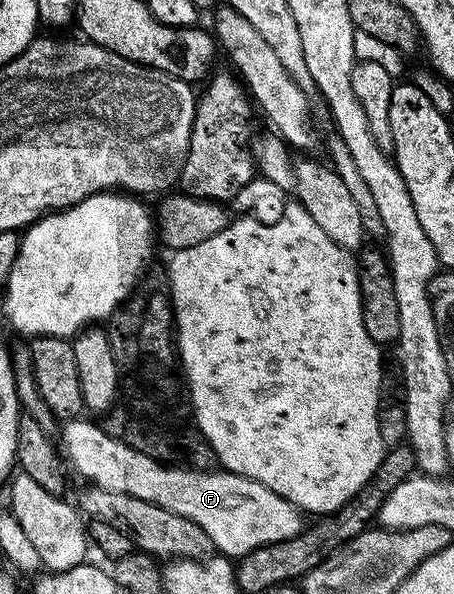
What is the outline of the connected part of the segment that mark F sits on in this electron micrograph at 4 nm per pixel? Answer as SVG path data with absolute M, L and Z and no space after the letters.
M86 418L68 421L59 436L59 448L67 461L68 467L78 472L92 487L103 490L115 490L123 494L131 494L135 498L143 498L143 502L151 502L155 506L163 506L163 510L171 510L171 514L179 514L195 526L203 530L203 534L218 553L230 558L240 558L259 547L267 547L271 543L279 543L295 538L303 529L303 513L287 498L279 498L275 490L267 490L259 482L246 476L224 470L202 470L200 468L168 468L160 464L160 459L143 454L139 449L126 444L124 440L109 435L100 423L92 424Z

